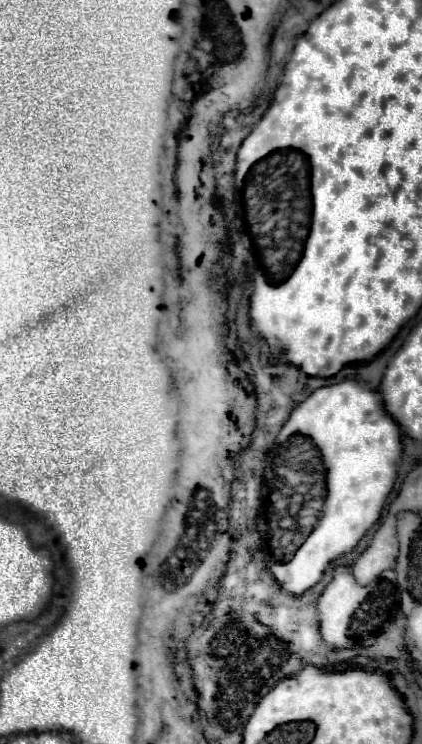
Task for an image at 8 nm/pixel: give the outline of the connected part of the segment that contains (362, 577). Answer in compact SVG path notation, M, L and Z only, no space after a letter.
M383 521L381 527L375 531L371 543L367 549L359 555L359 559L353 565L353 575L359 585L369 585L379 577L381 571L393 569L397 561L397 531L395 521Z

